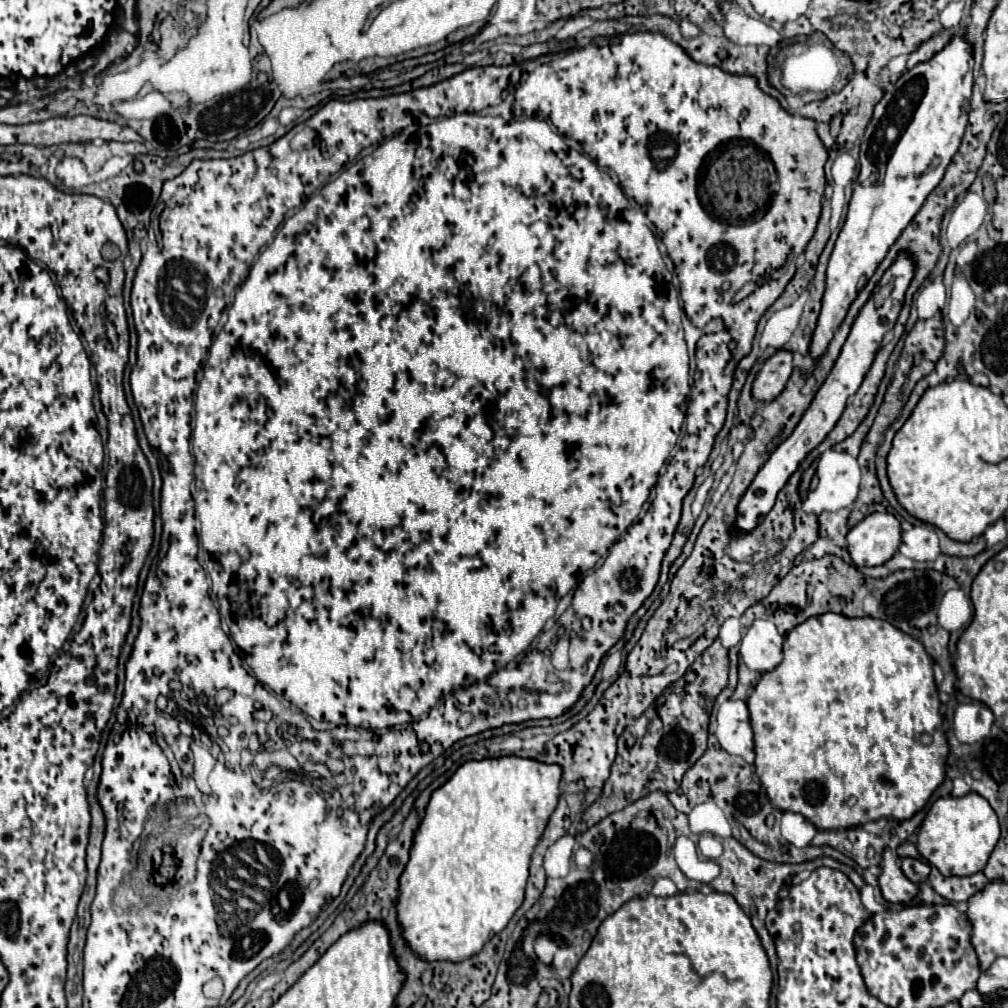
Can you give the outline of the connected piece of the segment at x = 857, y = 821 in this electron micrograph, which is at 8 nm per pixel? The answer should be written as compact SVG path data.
M825 613L807 619L805 623L797 625L793 631L785 635L781 665L769 673L763 673L747 705L751 713L751 727L755 733L755 773L759 775L771 803L783 811L801 813L817 829L851 829L877 819L897 819L897 821L911 819L917 811L925 807L933 791L945 779L949 745L943 733L943 719L939 713L941 701L933 679L933 661L927 655L921 641L913 639L911 635L903 633L901 629L893 627L887 621L873 617L849 619L835 613Z

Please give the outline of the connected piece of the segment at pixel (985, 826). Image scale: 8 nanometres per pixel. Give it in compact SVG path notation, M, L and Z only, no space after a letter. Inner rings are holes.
M979 793L937 799L917 833L917 851L945 877L965 877L983 871L1001 837L997 815Z

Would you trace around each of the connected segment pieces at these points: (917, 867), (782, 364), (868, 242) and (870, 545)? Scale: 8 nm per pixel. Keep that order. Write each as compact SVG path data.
M903 859L903 873L907 875L907 879L911 879L913 883L925 883L929 877L929 865L919 861L919 859Z
M779 349L773 357L769 357L759 371L753 383L753 397L761 401L775 399L787 385L793 373L793 353Z
M955 37L931 61L905 71L897 83L885 89L883 99L875 105L873 119L861 143L861 171L853 185L847 219L827 267L823 309L811 343L813 359L823 355L861 287L865 287L891 245L921 209L927 195L943 179L967 127L971 87L971 45Z
M871 513L847 535L847 547L857 567L887 563L901 545L901 523L891 513Z

